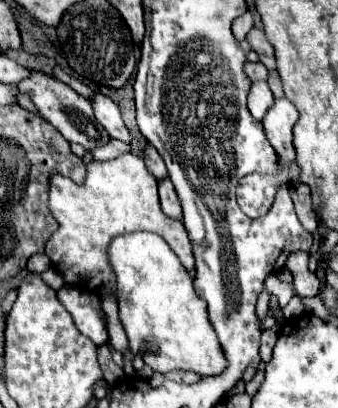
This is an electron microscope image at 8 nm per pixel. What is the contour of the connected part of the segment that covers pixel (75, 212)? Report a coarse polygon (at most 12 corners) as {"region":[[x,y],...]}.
{"region":[[93,159],[49,179],[45,253],[69,285],[115,293],[113,237],[159,233],[187,269],[183,223],[143,159]]}

